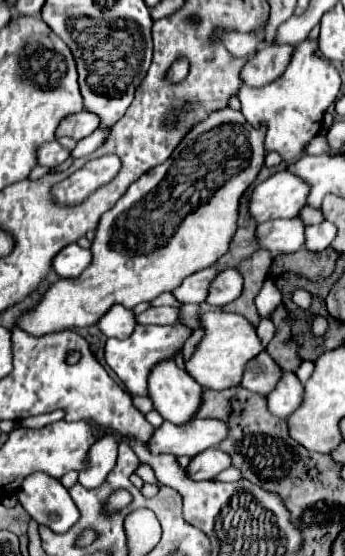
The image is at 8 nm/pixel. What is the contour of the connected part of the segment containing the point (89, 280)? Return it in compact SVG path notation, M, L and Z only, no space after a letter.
M232 108L214 112L204 122L196 124L164 164L152 168L136 180L116 202L116 206L100 218L96 238L92 242L92 264L78 278L58 280L52 284L42 302L18 320L18 328L34 336L42 336L66 328L90 326L98 322L114 304L134 308L140 302L152 302L162 292L172 292L180 286L186 276L216 264L218 258L226 254L226 248L230 248L230 238L234 238L240 198L264 166L266 152L262 136L262 128L252 128L244 116Z

